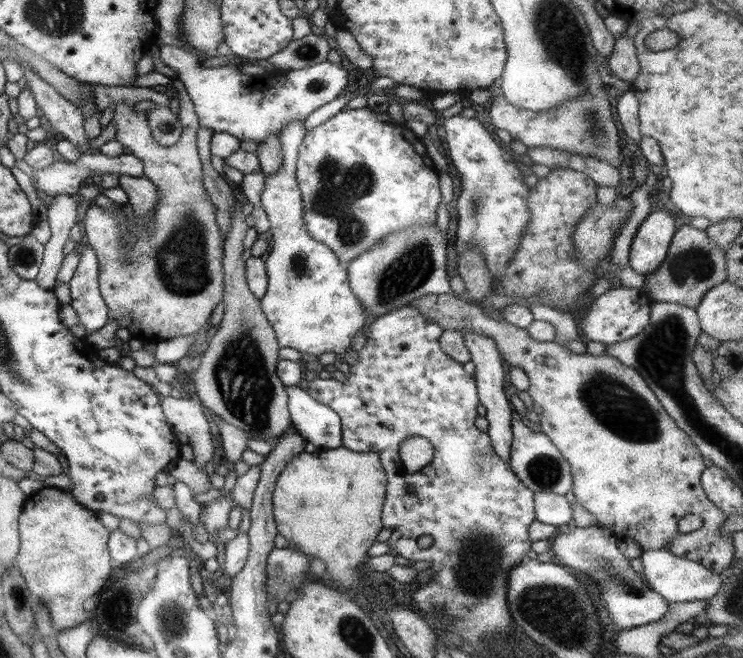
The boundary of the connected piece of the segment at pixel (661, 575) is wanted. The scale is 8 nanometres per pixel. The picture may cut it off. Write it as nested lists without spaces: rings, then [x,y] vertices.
[[[645,550],[640,556],[643,570],[639,573],[646,586],[663,600],[669,602],[691,602],[691,600],[709,600],[715,596],[719,587],[725,583],[722,573],[715,574],[707,570],[698,562],[691,562],[685,558],[673,556],[667,550]]]

